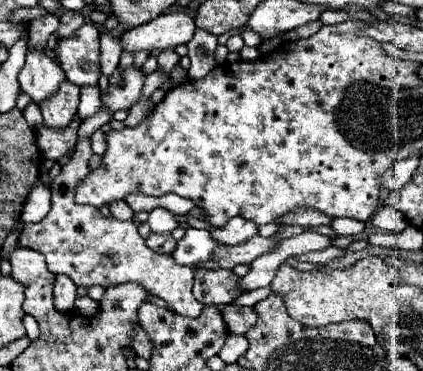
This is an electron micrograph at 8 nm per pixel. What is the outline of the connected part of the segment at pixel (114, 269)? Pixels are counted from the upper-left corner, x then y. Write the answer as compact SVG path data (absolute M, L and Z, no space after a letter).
M78 141L74 147L74 155L62 167L60 175L52 181L52 209L38 223L26 223L20 237L18 247L36 249L46 257L48 269L52 273L68 275L76 285L92 287L112 287L118 283L134 281L142 285L148 293L164 299L176 313L180 315L200 315L202 303L198 303L192 295L192 269L182 269L174 263L172 255L154 253L146 241L140 237L138 227L134 223L122 223L114 217L104 217L100 209L92 205L80 205L74 201L76 187L90 175L88 159L92 157L90 141Z

